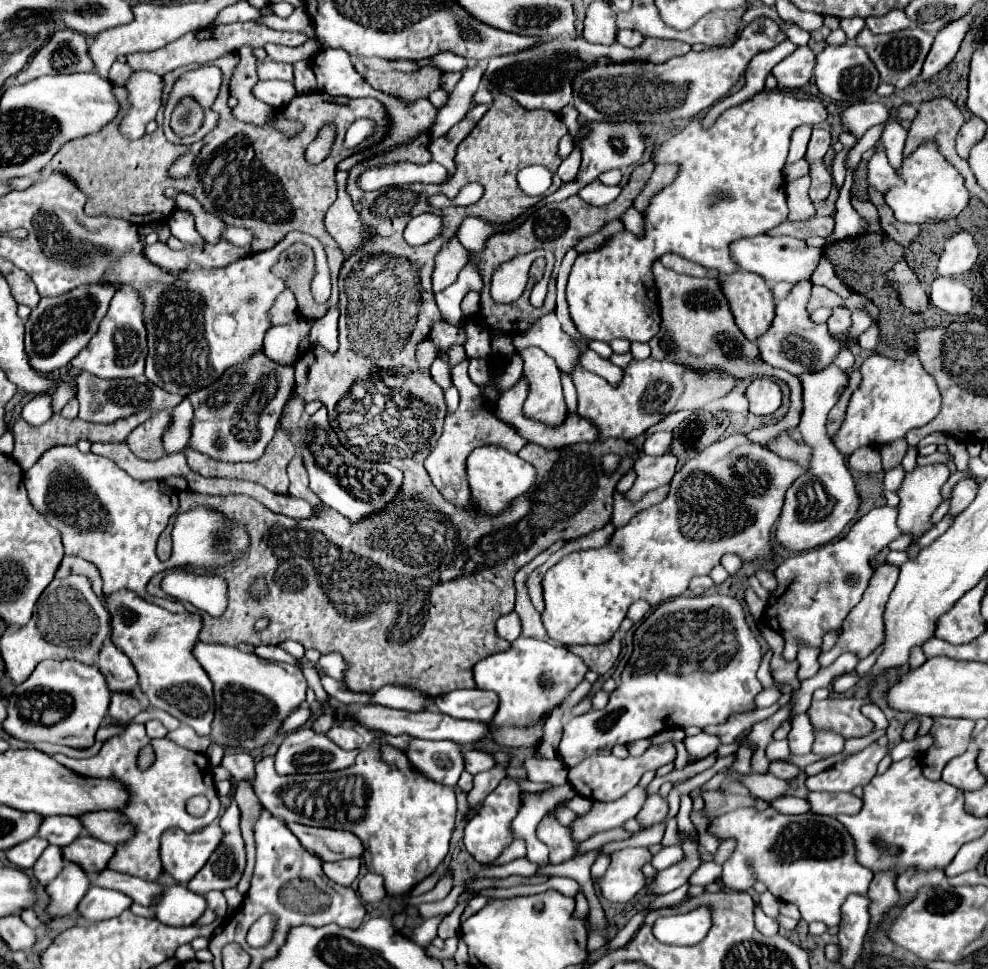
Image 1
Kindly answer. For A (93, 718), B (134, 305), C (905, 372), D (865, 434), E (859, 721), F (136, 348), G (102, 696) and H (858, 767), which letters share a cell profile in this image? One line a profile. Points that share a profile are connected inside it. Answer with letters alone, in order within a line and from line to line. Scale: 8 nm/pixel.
A G
B F
C D
E
H

